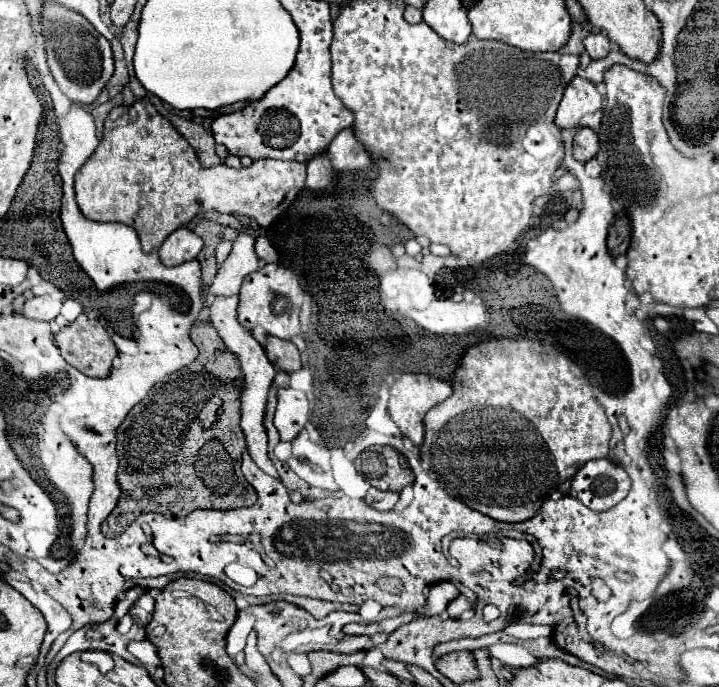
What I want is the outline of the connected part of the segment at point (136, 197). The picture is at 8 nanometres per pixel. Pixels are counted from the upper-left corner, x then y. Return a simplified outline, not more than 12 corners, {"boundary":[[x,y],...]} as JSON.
{"boundary":[[146,100],[114,108],[76,174],[94,222],[144,252],[206,210],[270,226],[306,164],[202,168]]}

